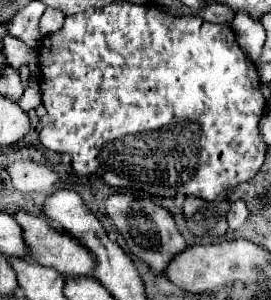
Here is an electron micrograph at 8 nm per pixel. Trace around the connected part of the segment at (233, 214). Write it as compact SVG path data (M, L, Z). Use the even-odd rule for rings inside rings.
M235 201L231 203L231 209L227 213L227 221L229 221L229 227L231 229L239 229L249 217L249 211L245 207L245 201Z

